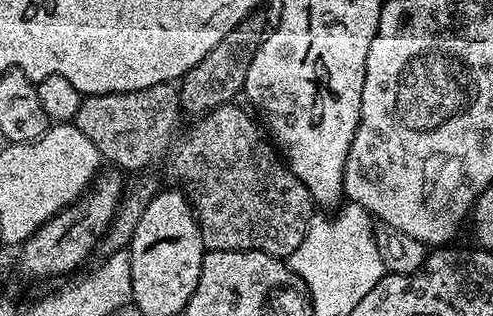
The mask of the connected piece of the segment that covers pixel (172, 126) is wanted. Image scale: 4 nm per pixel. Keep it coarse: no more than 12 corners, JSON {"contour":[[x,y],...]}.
{"contour":[[178,90],[84,96],[73,122],[106,162],[143,171],[179,127]]}

